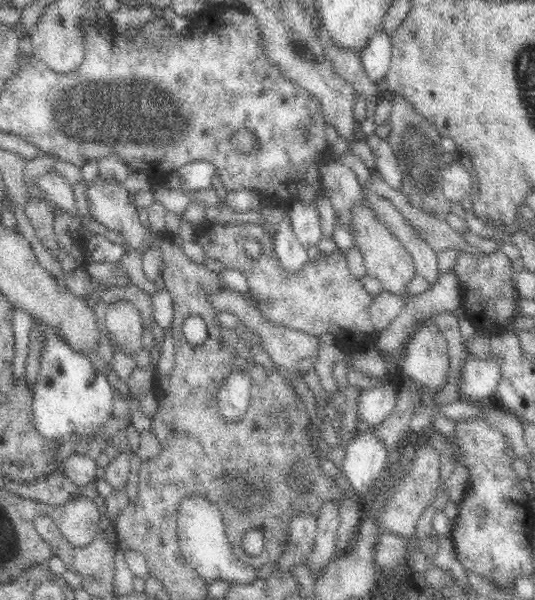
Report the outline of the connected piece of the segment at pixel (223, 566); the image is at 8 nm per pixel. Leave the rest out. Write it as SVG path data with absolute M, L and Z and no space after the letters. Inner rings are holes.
M197 496L184 499L178 511L175 529L179 551L187 565L209 584L215 579L236 583L253 583L257 579L257 572L245 567L236 558L227 539L224 525L220 509L209 502L207 498Z

